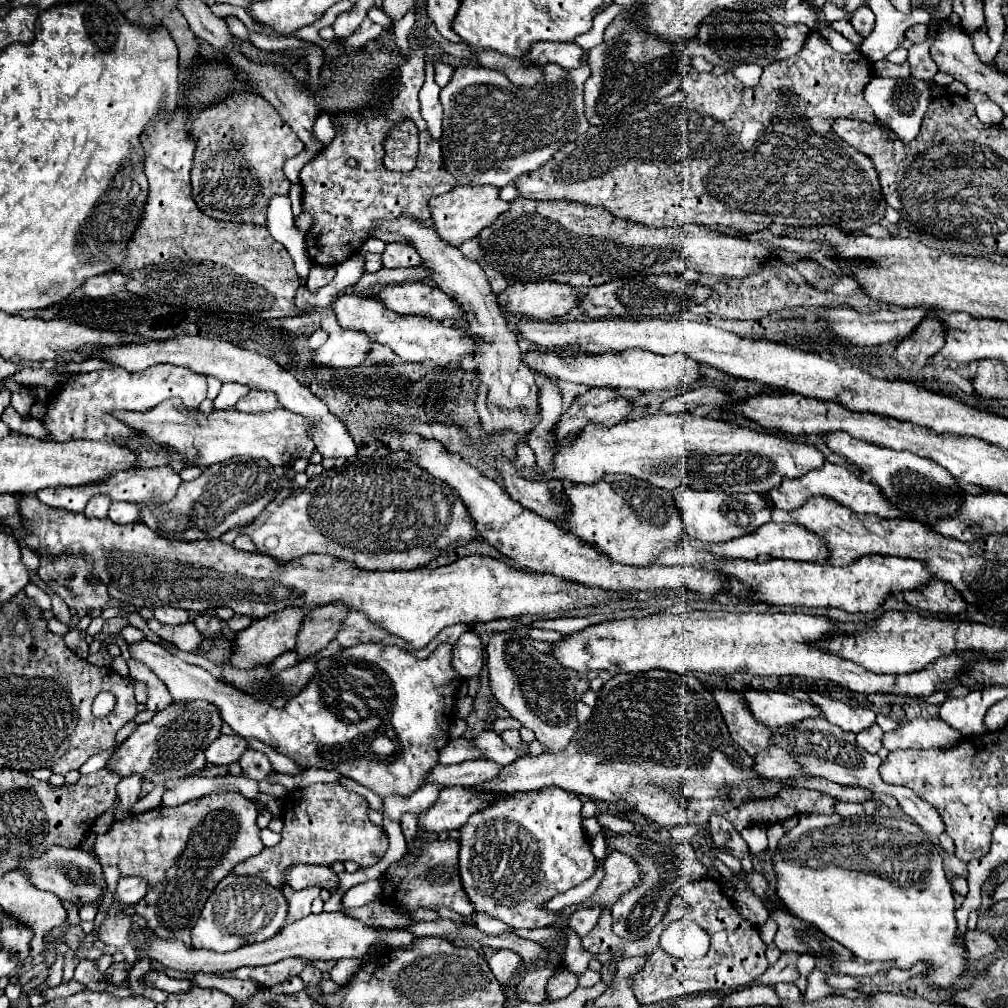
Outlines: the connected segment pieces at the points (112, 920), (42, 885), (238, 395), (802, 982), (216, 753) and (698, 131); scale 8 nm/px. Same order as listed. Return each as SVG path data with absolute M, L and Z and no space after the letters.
M117 902L111 904L111 908L107 912L107 918L103 920L99 932L101 932L99 934L99 940L105 942L105 944L121 946L121 944L127 944L129 942L131 922L129 922L127 916L121 914L121 906Z
M51 846L47 852L35 856L35 858L23 858L17 860L17 870L23 870L29 876L29 882L39 888L57 894L61 900L77 900L81 898L85 904L91 904L93 900L101 900L105 894L105 876L99 864L87 856L87 852L81 852L81 848L63 848L63 846Z
M223 384L213 404L217 410L231 410L237 404L237 400L241 400L247 392L249 392L249 386L245 384Z
M807 953L800 955L797 961L797 968L800 972L800 977L797 980L796 984L801 992L803 992L803 994L805 993L808 973L811 972L814 967L815 957L813 955Z
M221 734L207 750L205 758L209 764L233 764L239 762L239 756L249 748L245 738Z
M811 32L807 38L807 44L803 52L779 60L777 64L769 64L763 68L761 80L755 88L743 86L731 72L713 76L711 72L697 72L689 70L685 80L685 102L679 106L663 106L663 104L651 104L635 114L627 115L623 120L617 120L615 124L607 126L591 126L583 136L579 136L575 142L565 144L559 152L555 152L553 158L549 158L539 170L529 172L525 176L519 176L515 180L515 186L521 194L521 198L527 200L569 200L579 202L587 206L601 206L609 210L613 216L619 216L623 220L631 222L643 222L645 226L683 226L683 224L723 224L723 226L735 226L747 234L763 230L763 224L785 224L785 226L815 226L815 224L835 224L843 230L857 232L863 230L883 218L885 204L883 196L879 192L879 180L875 176L875 168L867 156L861 152L855 152L849 144L843 144L839 136L831 130L831 124L835 118L857 118L867 122L877 122L871 108L865 104L863 88L867 80L873 78L873 66L869 68L869 62L863 60L861 52L841 54L835 52L829 42L819 34Z

